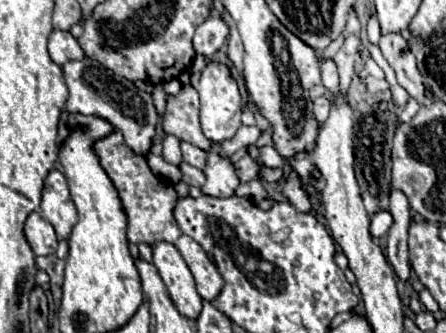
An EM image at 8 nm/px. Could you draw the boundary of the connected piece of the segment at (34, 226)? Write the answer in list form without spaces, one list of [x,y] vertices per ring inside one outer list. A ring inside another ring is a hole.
[[[33,212],[27,218],[25,236],[27,236],[27,242],[29,242],[29,246],[33,248],[33,252],[37,256],[55,254],[55,250],[57,250],[57,234],[55,234],[51,222],[47,222],[41,214]]]

